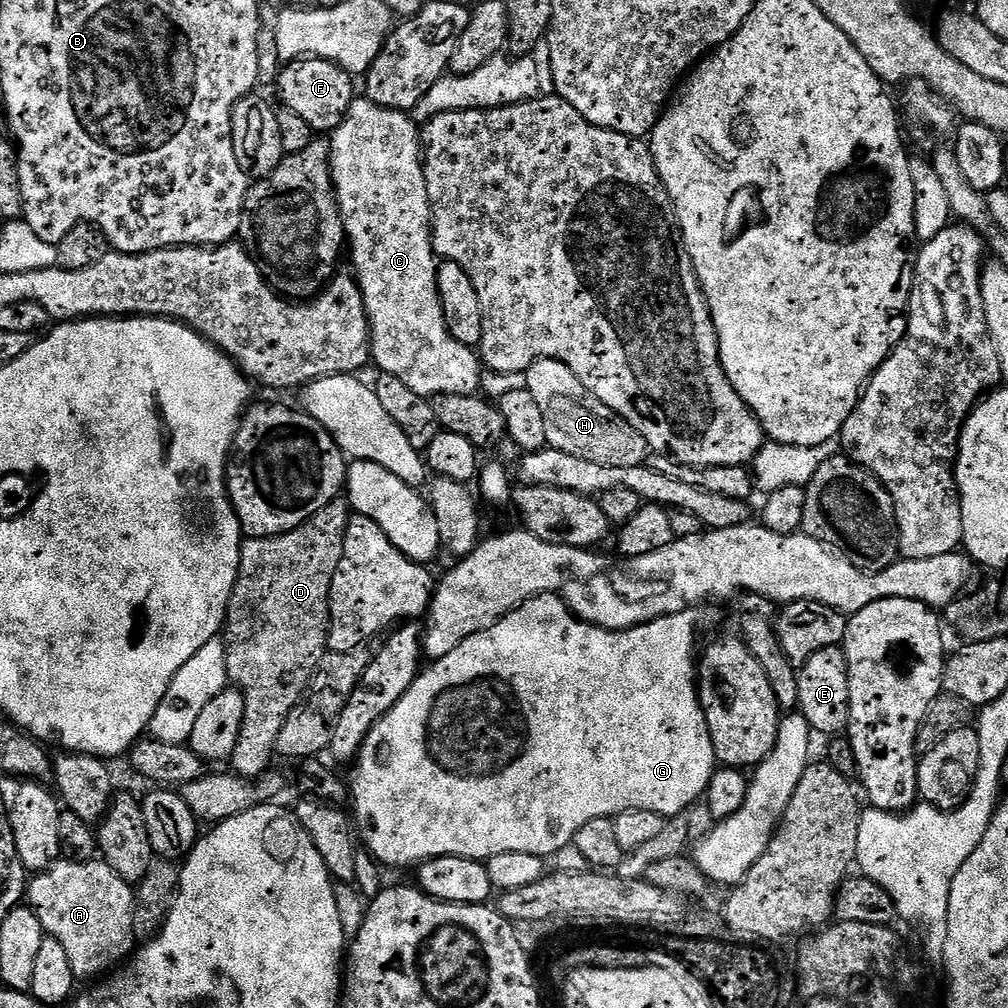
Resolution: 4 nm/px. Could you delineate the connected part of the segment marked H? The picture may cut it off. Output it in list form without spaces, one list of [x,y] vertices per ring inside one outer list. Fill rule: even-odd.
[[[536,360],[526,373],[526,387],[534,394],[546,421],[548,447],[562,450],[562,454],[574,454],[574,458],[586,458],[597,466],[615,468],[643,468],[649,463],[650,449],[646,438],[630,426],[610,406],[603,404],[566,366],[557,360]]]

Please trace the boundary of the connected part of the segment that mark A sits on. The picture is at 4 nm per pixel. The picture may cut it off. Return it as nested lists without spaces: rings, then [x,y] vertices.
[[[61,859],[45,872],[31,877],[26,900],[38,914],[38,922],[42,922],[45,933],[66,946],[77,981],[84,982],[103,972],[111,973],[111,968],[115,964],[123,965],[137,947],[133,885],[118,878],[108,864],[75,864],[72,860]]]

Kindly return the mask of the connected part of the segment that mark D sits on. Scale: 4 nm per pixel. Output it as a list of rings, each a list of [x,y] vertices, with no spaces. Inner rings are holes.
[[[347,499],[332,500],[321,512],[314,514],[302,526],[280,536],[248,538],[240,546],[240,569],[232,597],[228,603],[228,618],[222,629],[228,679],[244,693],[246,714],[242,718],[242,734],[230,761],[237,776],[255,778],[273,767],[278,734],[286,726],[290,710],[304,699],[308,685],[324,653],[329,651],[330,586],[334,570],[342,562],[344,531],[348,525],[350,505]]]

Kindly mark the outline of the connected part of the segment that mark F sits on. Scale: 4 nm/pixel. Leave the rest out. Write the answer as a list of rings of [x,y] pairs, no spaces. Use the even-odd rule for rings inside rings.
[[[317,58],[294,60],[285,63],[280,69],[282,69],[280,77],[276,80],[276,88],[280,91],[279,103],[294,114],[298,114],[298,118],[302,118],[306,126],[312,128],[313,133],[335,132],[352,108],[354,76],[346,69],[340,68],[334,61]]]

